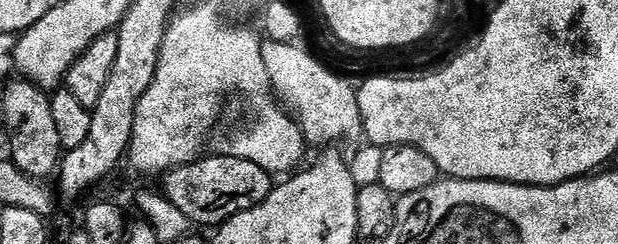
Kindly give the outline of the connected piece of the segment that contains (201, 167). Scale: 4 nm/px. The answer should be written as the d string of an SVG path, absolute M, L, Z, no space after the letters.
M229 154L210 155L203 155L190 164L181 164L179 168L171 168L161 177L161 195L166 196L168 202L172 202L172 206L180 209L194 226L221 226L236 214L252 210L260 202L264 202L272 191L271 173L256 166L256 162L248 162L244 158L236 158Z

